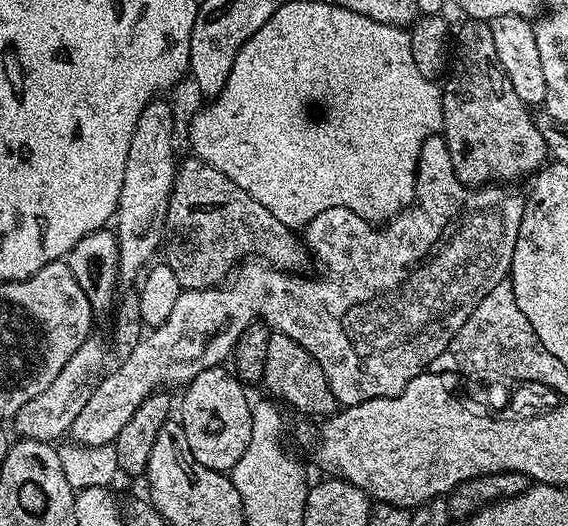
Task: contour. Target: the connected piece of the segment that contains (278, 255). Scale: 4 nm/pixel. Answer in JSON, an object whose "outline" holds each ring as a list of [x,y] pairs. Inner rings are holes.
{"outline":[[[188,158],[176,164],[163,232],[163,262],[171,269],[178,288],[194,291],[224,284],[231,268],[250,257],[256,257],[270,267],[276,267],[278,271],[301,273],[306,270],[304,267],[311,263],[311,256],[302,236],[294,228],[283,225],[283,221],[279,221],[271,209],[263,209],[263,205],[259,205],[251,193],[239,189],[239,185],[235,185],[231,177],[219,173],[219,169],[199,158]]]}

